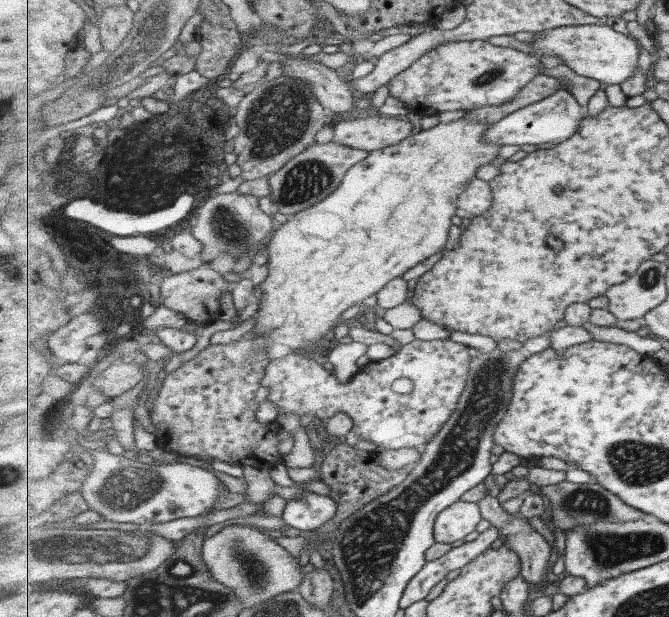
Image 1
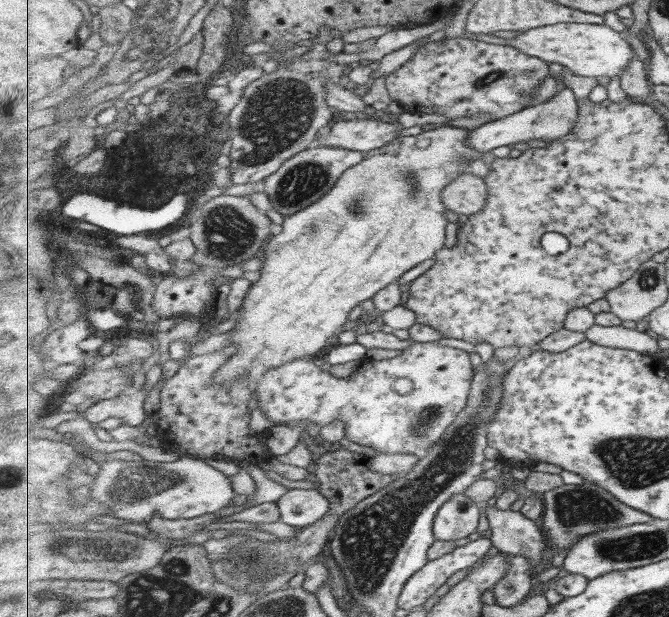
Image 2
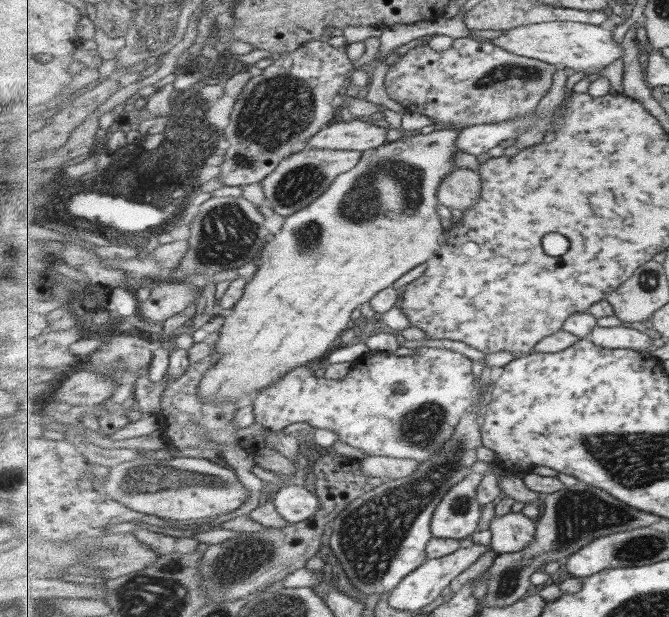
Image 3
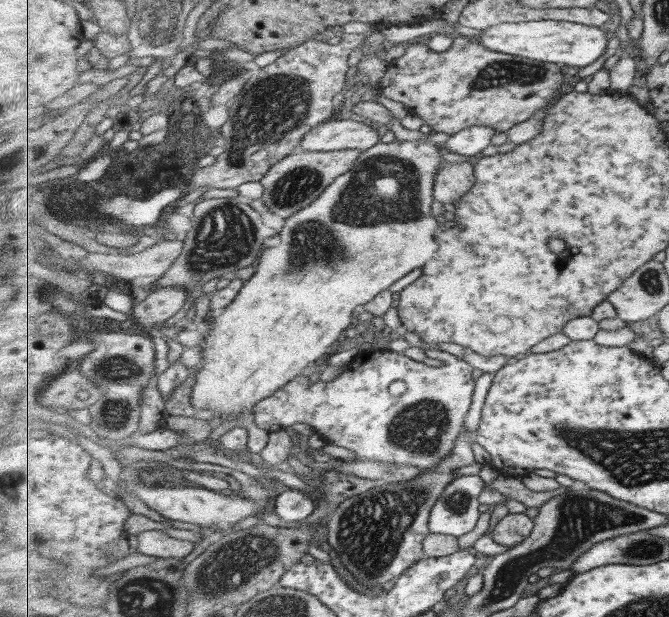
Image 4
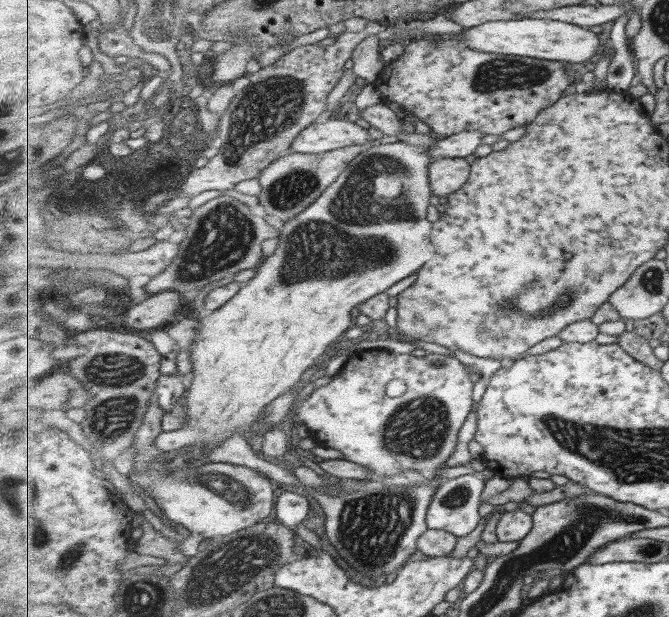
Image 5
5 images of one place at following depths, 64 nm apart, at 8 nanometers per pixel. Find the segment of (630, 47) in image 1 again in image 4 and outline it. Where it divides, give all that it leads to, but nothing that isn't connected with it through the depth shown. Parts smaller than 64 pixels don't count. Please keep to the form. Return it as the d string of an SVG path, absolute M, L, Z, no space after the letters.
M540 20L493 25L482 30L473 39L495 52L582 68L593 64L605 54L610 33L610 27L587 26L569 21Z

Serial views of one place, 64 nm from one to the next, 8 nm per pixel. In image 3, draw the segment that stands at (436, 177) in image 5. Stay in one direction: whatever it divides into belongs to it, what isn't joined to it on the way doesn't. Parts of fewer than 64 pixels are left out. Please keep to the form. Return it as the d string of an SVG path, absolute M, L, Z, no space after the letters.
M455 169L440 182L437 198L447 208L457 208L461 212L474 207L481 196L482 180L479 172L473 169Z

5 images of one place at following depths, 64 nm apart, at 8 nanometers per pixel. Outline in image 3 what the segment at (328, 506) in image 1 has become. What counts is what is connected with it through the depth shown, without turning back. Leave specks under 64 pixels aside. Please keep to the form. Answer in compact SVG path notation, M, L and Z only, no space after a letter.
M287 485L276 494L273 504L284 520L297 525L303 521L310 524L321 501L316 493L307 490L303 485Z

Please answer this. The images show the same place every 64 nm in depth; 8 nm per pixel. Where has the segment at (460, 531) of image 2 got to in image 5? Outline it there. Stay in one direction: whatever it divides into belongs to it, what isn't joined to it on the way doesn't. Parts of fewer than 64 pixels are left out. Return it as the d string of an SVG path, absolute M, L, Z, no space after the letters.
M465 474L454 479L447 479L441 483L436 490L433 502L429 505L428 510L428 528L439 529L452 532L459 536L471 534L479 522L481 522L482 496L486 482L483 482L479 474Z

